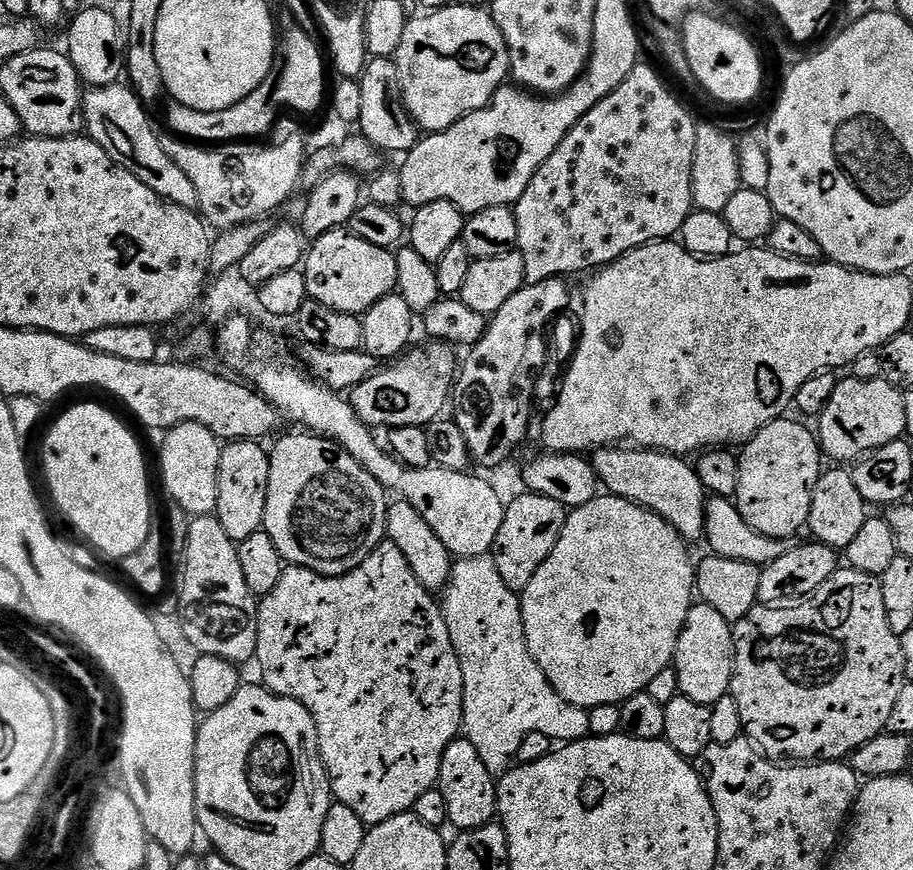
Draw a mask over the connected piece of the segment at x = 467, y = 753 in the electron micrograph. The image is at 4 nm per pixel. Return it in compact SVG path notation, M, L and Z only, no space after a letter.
M457 738L446 746L446 754L442 754L442 766L438 787L442 798L446 798L448 824L456 830L480 828L483 824L491 824L497 819L496 807L497 777L482 762L482 754L474 750L474 746L466 738Z

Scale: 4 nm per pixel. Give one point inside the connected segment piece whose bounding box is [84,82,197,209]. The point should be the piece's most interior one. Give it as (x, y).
(115, 118)

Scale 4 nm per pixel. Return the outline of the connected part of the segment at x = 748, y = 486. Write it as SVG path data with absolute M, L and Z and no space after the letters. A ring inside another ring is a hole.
M799 419L770 421L752 435L739 453L738 490L734 503L738 514L766 538L788 540L808 523L814 486L822 475L822 449L815 431Z

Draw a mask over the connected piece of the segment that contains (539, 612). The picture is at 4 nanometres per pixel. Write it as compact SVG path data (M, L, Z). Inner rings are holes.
M598 494L590 502L586 502L586 506L569 511L566 526L562 526L562 534L550 558L546 558L542 566L538 566L538 574L534 574L534 578L526 585L520 596L522 622L526 630L526 642L530 646L530 654L534 654L534 662L542 666L542 674L546 674L554 690L558 690L558 694L562 694L566 702L586 709L607 704L621 705L634 694L647 690L650 682L654 682L655 676L675 661L676 643L692 609L696 590L696 569L688 548L689 545L680 537L678 530L670 526L670 522L666 522L649 508L632 504L620 496Z

